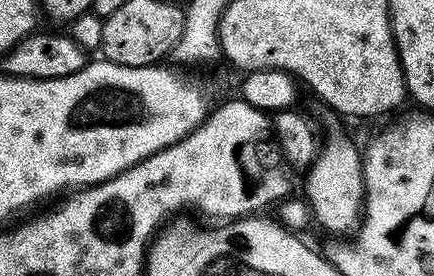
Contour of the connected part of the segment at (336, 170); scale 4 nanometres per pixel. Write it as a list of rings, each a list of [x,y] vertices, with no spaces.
[[[335,133],[322,142],[318,156],[307,173],[305,200],[311,207],[314,220],[331,235],[351,235],[359,228],[363,211],[363,158],[360,150],[347,137]]]

